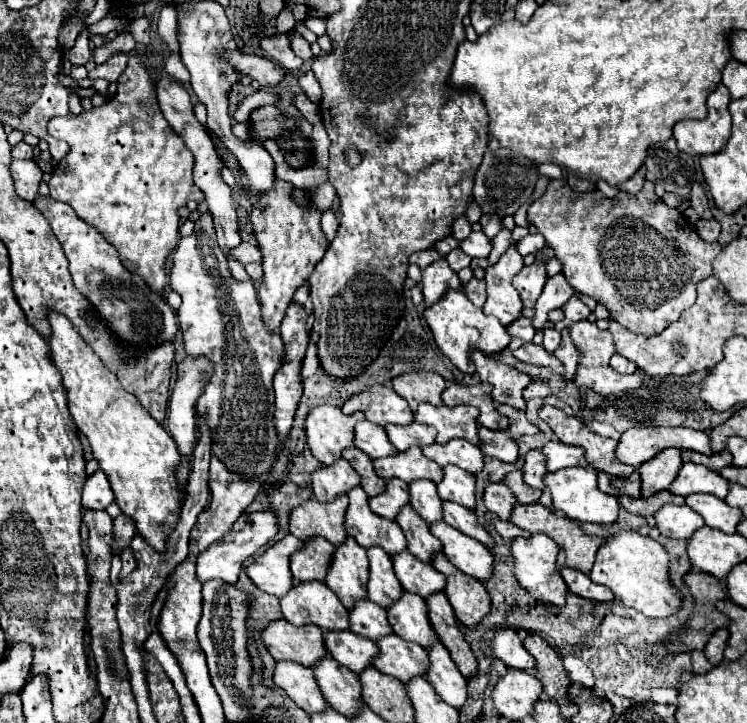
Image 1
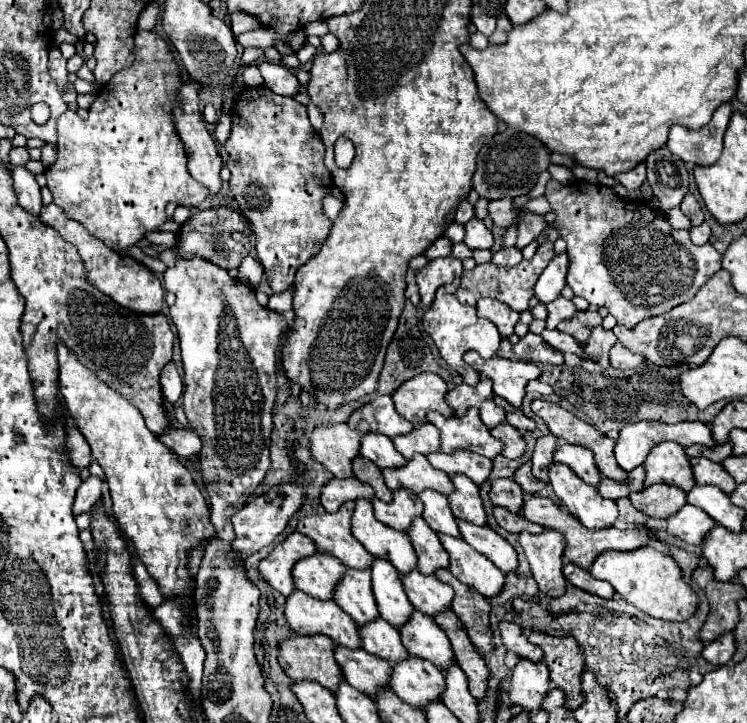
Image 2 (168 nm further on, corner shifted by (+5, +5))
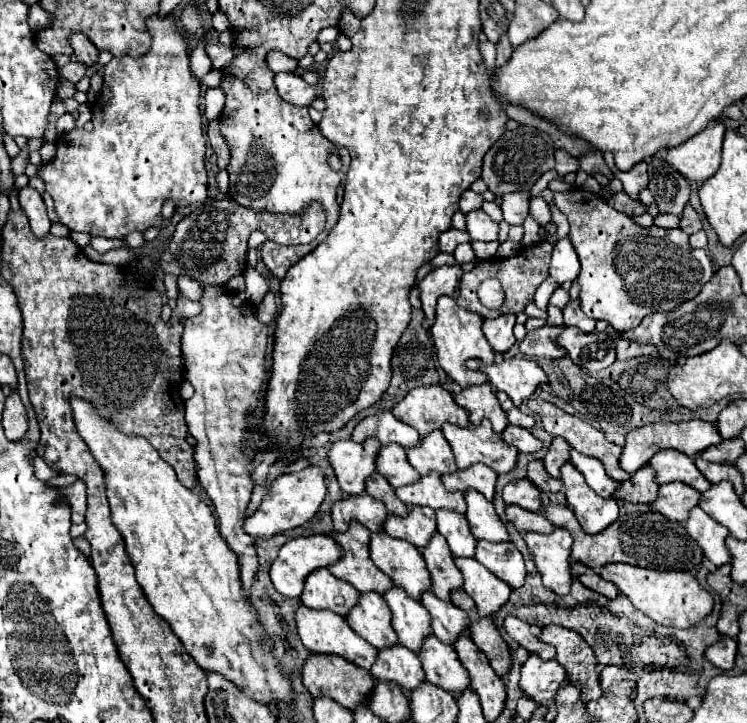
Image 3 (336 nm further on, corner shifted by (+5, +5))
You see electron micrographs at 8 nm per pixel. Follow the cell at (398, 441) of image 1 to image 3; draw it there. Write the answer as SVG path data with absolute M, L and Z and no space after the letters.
M439 429L423 437L417 447L407 449L407 459L413 465L413 469L417 469L421 475L425 475L427 471L457 471L451 447Z

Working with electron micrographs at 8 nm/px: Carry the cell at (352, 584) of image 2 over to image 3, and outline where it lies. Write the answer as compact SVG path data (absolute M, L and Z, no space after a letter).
M375 591L361 593L357 605L347 613L345 619L359 637L369 641L377 649L397 643L397 635L391 627L389 607Z

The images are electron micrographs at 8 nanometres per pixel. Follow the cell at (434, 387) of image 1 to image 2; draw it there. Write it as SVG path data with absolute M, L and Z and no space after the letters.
M423 373L403 383L395 393L395 409L401 417L421 427L427 423L427 411L437 411L443 417L453 417L455 411L445 401L447 383L435 373Z

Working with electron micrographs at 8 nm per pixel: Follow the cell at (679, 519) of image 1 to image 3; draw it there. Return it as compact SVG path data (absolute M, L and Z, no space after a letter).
M693 507L689 511L685 531L693 541L697 541L697 545L713 565L721 567L729 563L729 551L725 547L725 537L729 535L729 531L721 523L711 519L701 507Z

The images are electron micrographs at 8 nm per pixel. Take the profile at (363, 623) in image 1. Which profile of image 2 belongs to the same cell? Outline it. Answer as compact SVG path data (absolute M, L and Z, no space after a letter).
M381 617L361 627L359 633L363 639L363 649L369 651L371 655L377 655L389 663L399 663L401 659L409 657L409 653L401 643L399 631Z

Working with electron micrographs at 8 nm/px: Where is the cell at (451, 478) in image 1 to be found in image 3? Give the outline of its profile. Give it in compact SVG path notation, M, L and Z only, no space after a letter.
M469 489L469 491L465 491L465 501L467 501L465 517L469 521L471 533L477 539L485 539L491 543L509 541L509 535L505 531L503 521L497 517L493 505L481 493Z

